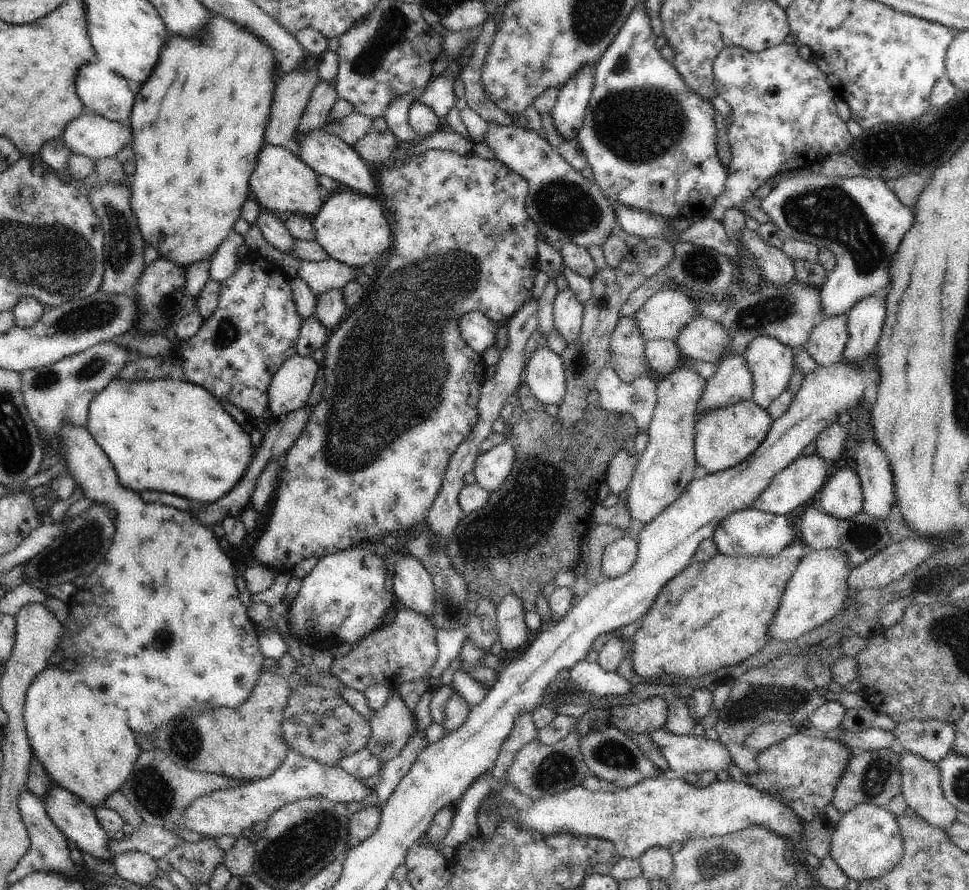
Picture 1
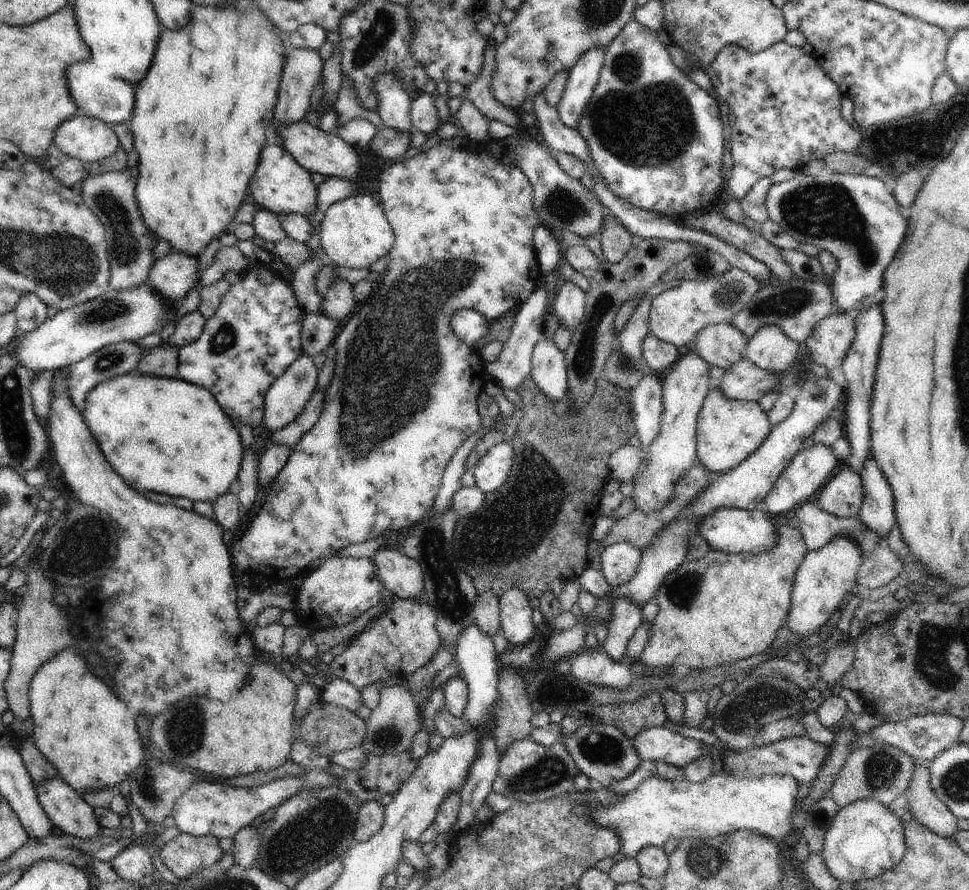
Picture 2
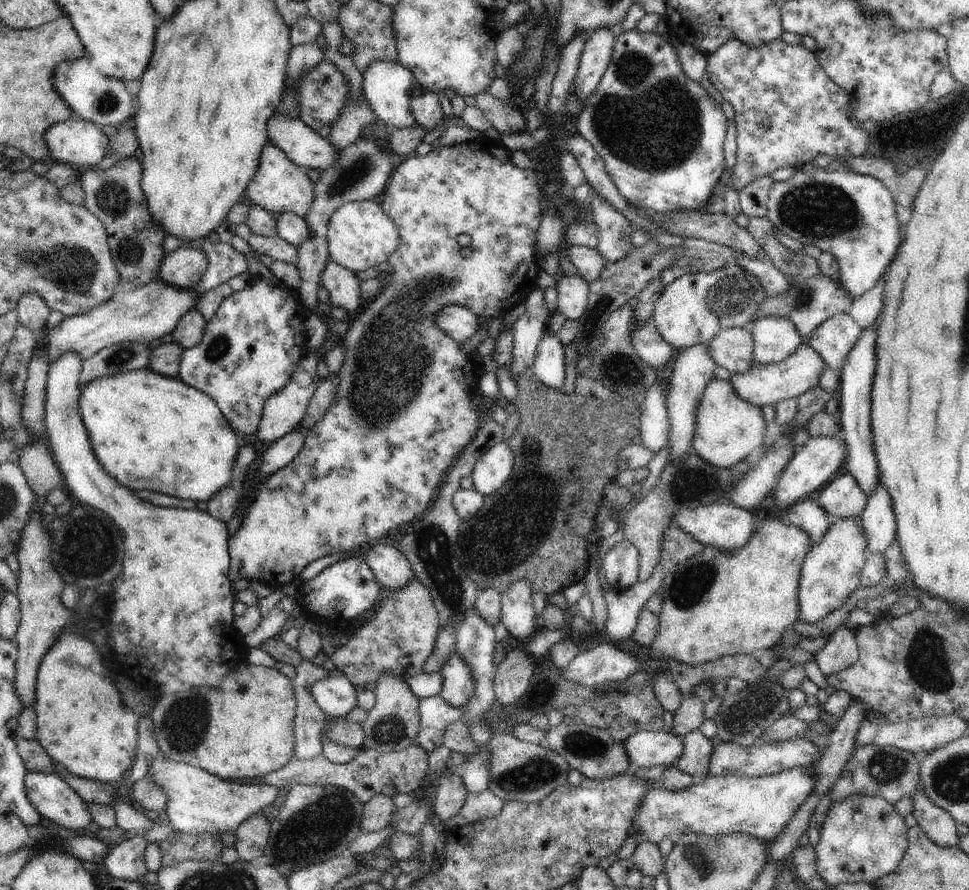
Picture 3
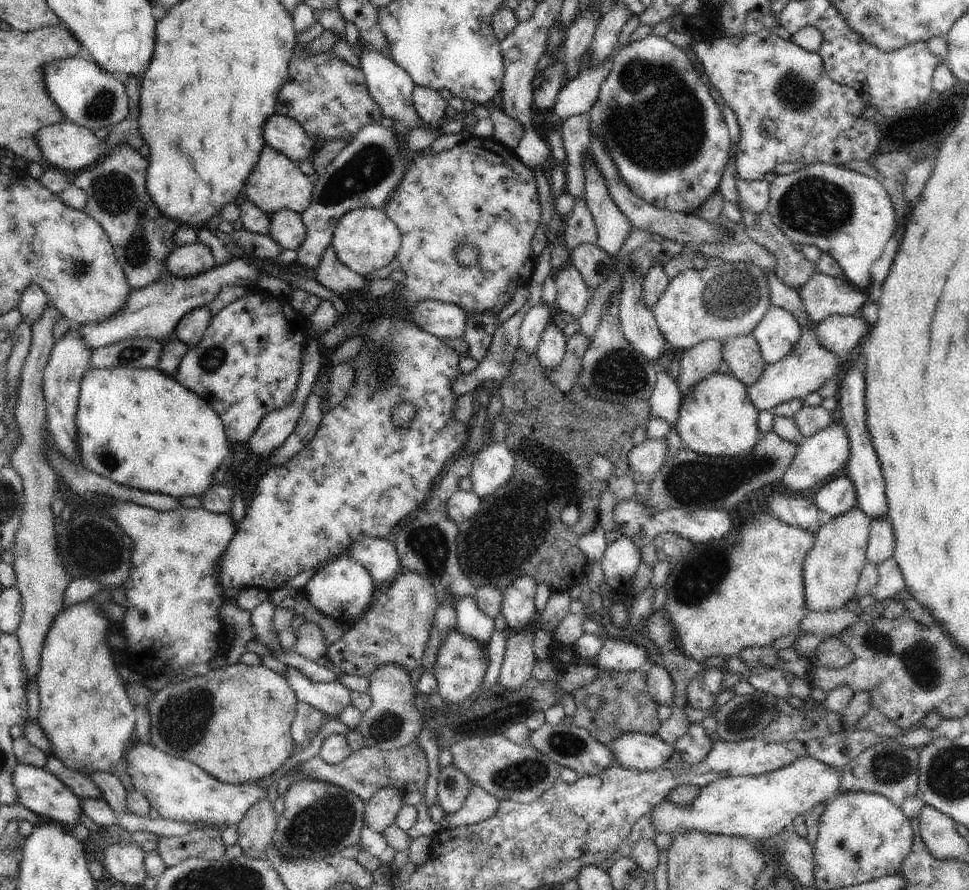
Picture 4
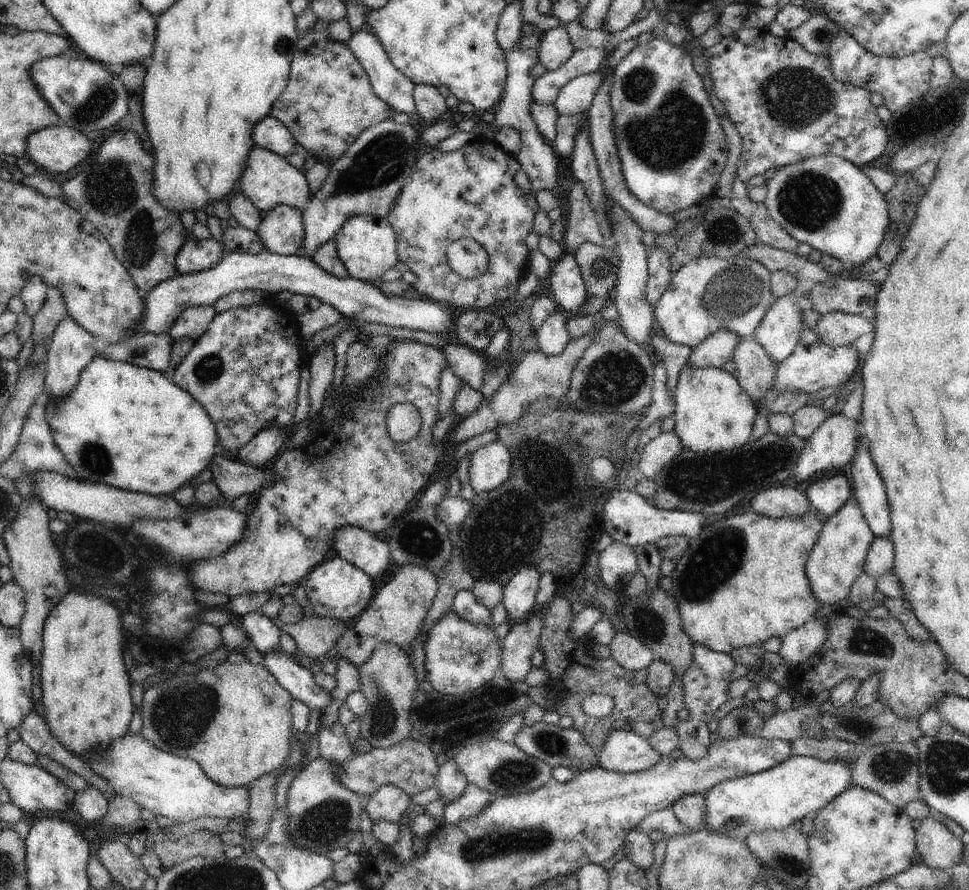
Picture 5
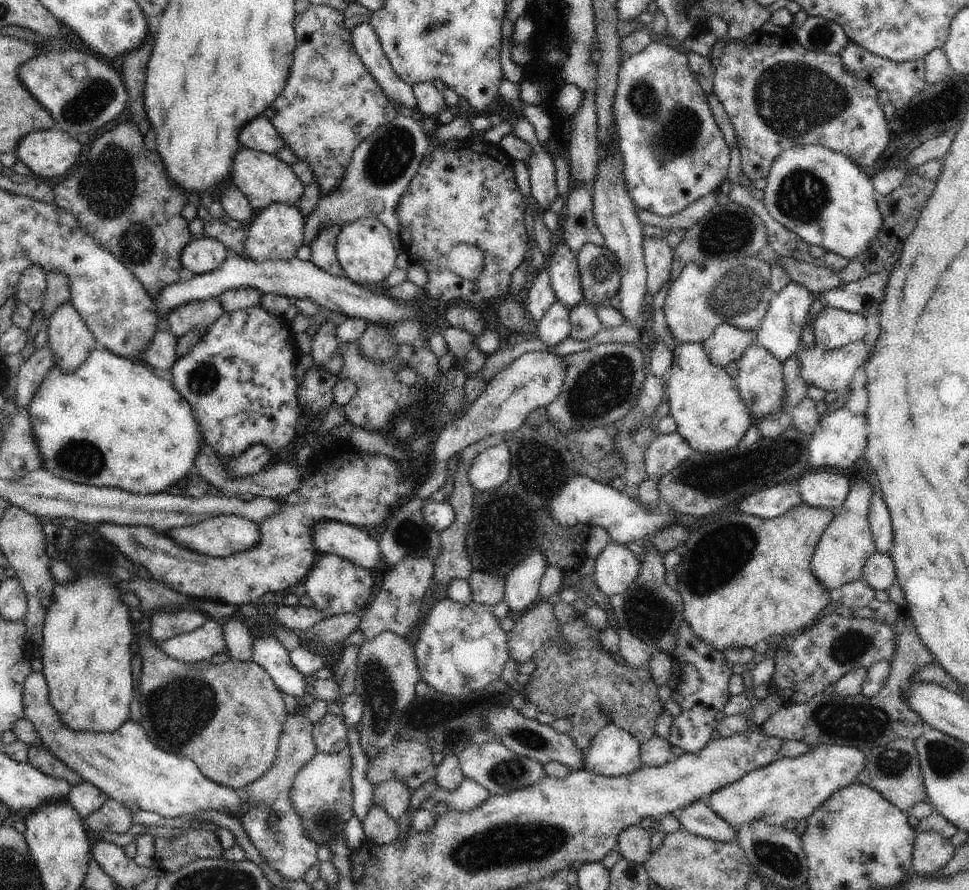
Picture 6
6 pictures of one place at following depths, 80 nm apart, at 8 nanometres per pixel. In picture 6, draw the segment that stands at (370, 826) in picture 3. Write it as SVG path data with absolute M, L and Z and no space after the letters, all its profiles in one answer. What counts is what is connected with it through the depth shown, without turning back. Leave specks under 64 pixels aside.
M390 779L375 787L373 802L382 806L396 821L410 808L411 795L409 786L403 780Z

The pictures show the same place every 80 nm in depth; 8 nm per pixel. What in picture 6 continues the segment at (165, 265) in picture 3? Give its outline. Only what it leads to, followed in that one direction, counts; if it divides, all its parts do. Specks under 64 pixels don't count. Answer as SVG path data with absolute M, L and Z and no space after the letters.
M212 237L194 238L181 254L183 273L201 275L214 272L230 256L228 247Z

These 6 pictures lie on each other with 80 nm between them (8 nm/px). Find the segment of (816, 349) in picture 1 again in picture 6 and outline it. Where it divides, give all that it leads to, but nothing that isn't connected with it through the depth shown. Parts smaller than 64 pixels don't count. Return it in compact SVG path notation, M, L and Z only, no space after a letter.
M824 307L813 323L815 344L839 349L866 336L867 318L844 309Z

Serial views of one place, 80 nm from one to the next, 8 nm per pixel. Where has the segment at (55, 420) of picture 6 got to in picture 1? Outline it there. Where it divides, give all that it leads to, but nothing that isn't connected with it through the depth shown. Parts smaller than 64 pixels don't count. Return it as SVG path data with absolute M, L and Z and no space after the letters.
M112 379L89 404L87 429L111 460L120 484L134 492L158 490L206 504L224 498L238 484L252 462L250 436L206 388L190 381L163 379L129 381Z

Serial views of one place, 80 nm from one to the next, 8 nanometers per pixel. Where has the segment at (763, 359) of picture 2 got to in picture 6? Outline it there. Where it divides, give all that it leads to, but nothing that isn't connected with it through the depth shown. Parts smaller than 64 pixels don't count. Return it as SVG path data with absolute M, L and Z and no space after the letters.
M790 281L775 297L770 301L764 320L758 328L755 343L771 352L781 363L789 356L798 352L800 346L800 335L802 327L806 323L808 311L816 297L802 283Z

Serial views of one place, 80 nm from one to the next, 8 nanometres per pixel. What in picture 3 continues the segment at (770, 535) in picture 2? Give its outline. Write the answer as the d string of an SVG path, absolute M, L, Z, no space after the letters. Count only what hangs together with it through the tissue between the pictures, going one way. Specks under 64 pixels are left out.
M720 504L706 505L694 510L680 509L674 511L670 525L681 528L703 545L710 544L710 546L724 549L742 548L754 532L754 522L752 522L750 512L734 508L734 506L720 506Z

